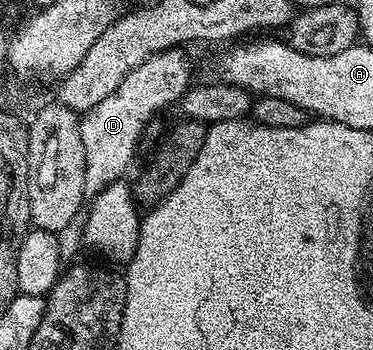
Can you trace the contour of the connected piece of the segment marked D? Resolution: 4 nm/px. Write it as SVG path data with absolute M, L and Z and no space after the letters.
M184 47L168 48L143 62L143 66L135 66L123 82L119 82L119 90L115 94L103 98L99 106L95 106L80 117L81 137L83 138L83 154L85 155L86 197L98 196L107 186L118 183L121 176L129 168L133 155L137 152L137 139L145 132L156 112L178 103L194 83L193 68L189 65L189 56Z

